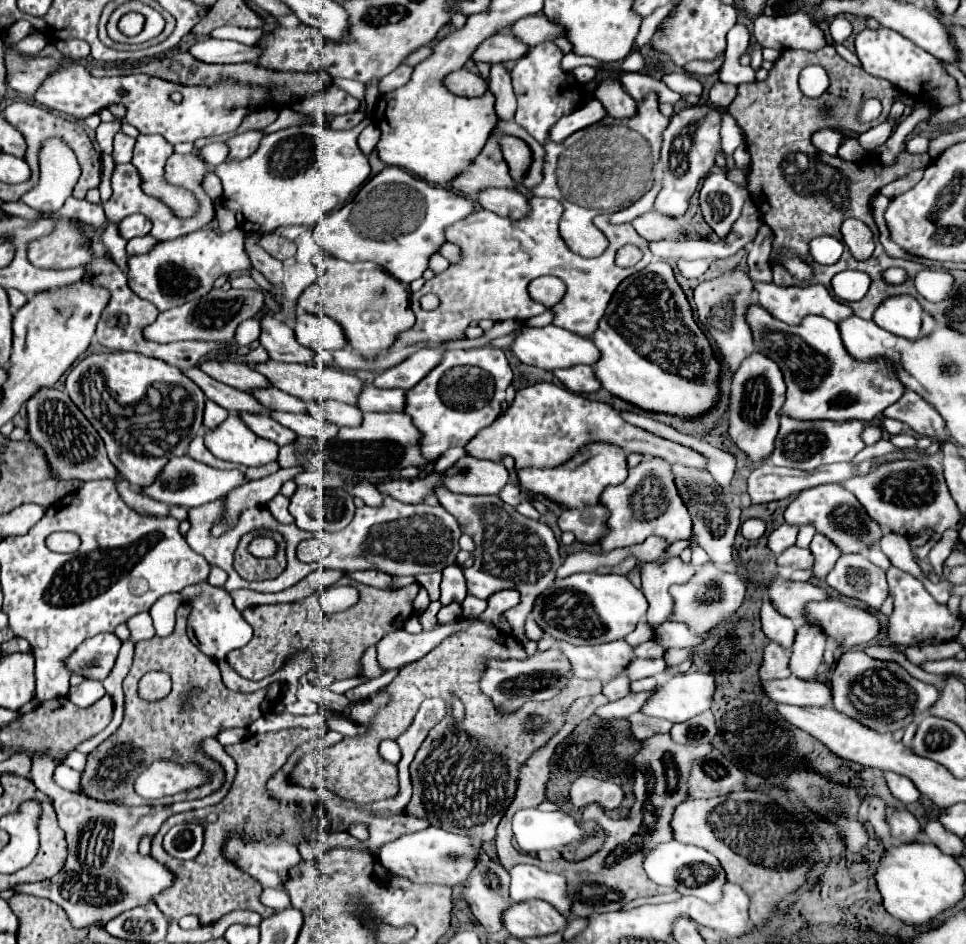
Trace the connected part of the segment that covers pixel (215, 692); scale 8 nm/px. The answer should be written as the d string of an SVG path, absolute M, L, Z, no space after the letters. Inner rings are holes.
M188 604L178 606L176 630L170 638L150 638L136 644L134 664L124 678L124 720L110 738L88 754L88 762L82 772L80 790L88 798L106 802L118 800L122 806L140 806L140 796L134 792L134 782L152 762L176 760L180 764L202 764L198 756L194 756L194 748L200 740L216 736L224 728L246 728L260 716L272 712L276 702L280 702L280 684L276 688L278 692L270 696L270 688L254 694L240 694L224 686L216 660L202 654L186 634L190 610L192 608ZM152 670L164 670L170 674L172 692L162 700L148 702L136 694L136 684L146 672Z

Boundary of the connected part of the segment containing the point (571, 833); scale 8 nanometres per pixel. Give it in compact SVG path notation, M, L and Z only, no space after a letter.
M526 808L526 810L518 810L512 818L512 830L514 830L514 838L518 842L518 846L524 852L532 852L536 854L538 850L560 850L562 846L570 844L572 840L578 840L582 836L586 836L586 832L580 828L580 824L566 812L540 812L536 808Z

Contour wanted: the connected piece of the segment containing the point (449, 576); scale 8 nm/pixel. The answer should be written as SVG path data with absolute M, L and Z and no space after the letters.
M450 564L442 570L442 594L440 602L442 606L448 606L452 602L462 604L466 598L466 580L462 574L462 568L458 564Z

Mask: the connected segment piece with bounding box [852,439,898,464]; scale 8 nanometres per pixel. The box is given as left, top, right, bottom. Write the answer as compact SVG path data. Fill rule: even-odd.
M881 439L879 442L872 446L866 446L854 457L852 463L859 464L867 458L880 457L884 454L888 454L896 450L898 449L890 442L890 440Z

